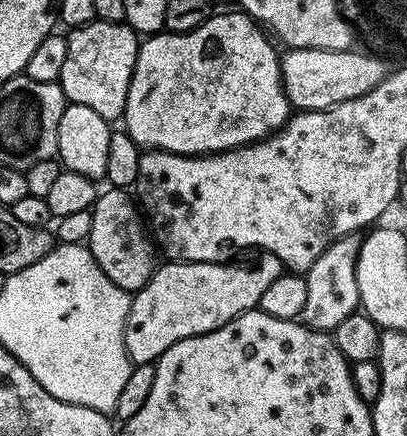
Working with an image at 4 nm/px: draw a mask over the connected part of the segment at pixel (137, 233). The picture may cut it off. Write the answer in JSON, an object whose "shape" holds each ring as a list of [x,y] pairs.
{"shape":[[[107,188],[104,191],[104,194],[102,191],[96,197],[95,204],[90,209],[93,228],[86,245],[93,260],[97,260],[101,272],[105,272],[105,276],[109,276],[109,280],[113,280],[117,288],[134,292],[149,284],[149,280],[155,275],[157,247],[145,225],[144,215],[136,199],[123,188]]]}

